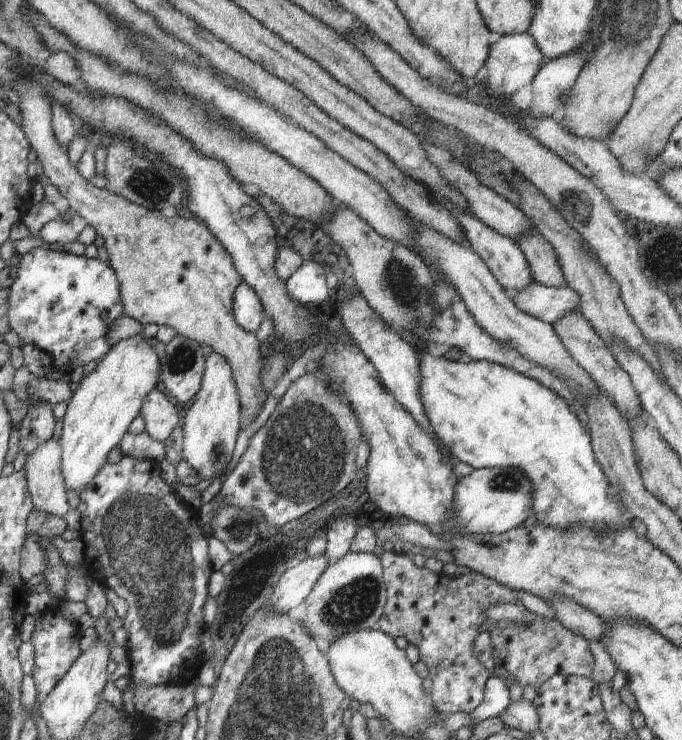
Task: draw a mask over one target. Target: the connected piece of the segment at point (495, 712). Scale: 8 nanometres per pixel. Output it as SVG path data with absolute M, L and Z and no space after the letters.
M491 676L485 684L482 702L469 713L469 718L474 723L479 723L490 717L499 717L511 702L509 688L505 681Z

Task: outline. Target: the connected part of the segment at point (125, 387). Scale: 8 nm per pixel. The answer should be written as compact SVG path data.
M139 333L112 345L96 368L82 377L61 420L61 473L66 488L80 494L91 485L96 473L107 463L108 453L119 446L130 423L140 415L143 400L160 384L160 363L152 341Z

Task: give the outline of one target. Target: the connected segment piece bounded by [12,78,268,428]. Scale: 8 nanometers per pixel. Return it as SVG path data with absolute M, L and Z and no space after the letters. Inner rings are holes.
M28 78L23 79L18 87L12 89L20 97L21 128L30 141L31 148L36 152L37 158L43 166L43 174L48 176L49 182L60 191L60 196L68 200L72 210L86 220L87 224L102 236L108 255L107 263L115 270L119 287L123 312L138 320L143 326L146 324L159 324L171 326L178 335L185 336L198 344L210 346L213 352L221 354L231 366L233 379L239 403L241 406L242 428L251 425L260 414L260 410L268 396L263 387L263 347L256 339L254 333L241 328L233 315L233 296L238 285L243 282L238 274L230 255L208 230L206 224L194 219L184 217L165 217L161 212L148 210L139 204L130 202L105 188L98 188L88 182L70 164L68 148L61 146L52 132L52 101L45 95L41 85L32 83Z

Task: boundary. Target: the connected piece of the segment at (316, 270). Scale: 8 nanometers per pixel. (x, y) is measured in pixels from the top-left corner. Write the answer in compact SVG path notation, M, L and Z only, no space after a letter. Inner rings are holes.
M305 258L302 266L285 282L288 294L303 305L320 305L334 291L326 285L325 270L311 258Z

